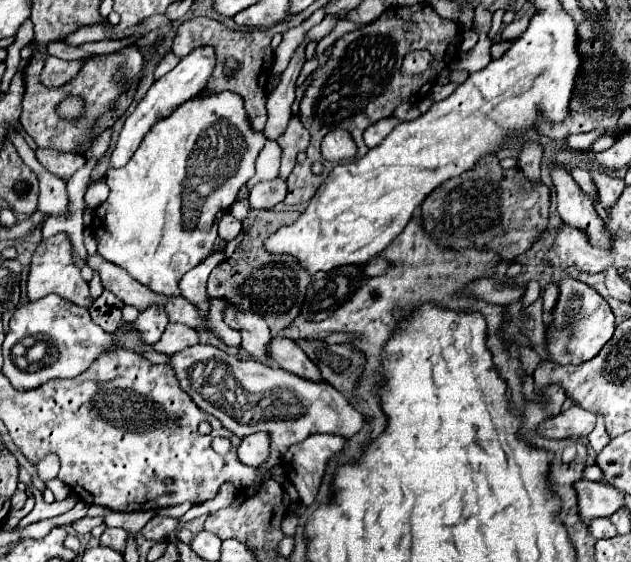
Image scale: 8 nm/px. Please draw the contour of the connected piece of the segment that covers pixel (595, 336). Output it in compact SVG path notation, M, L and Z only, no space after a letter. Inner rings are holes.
M566 277L558 283L560 297L552 309L552 323L546 329L546 351L550 361L558 365L580 365L604 347L604 343L614 335L614 313L606 299L590 285Z

